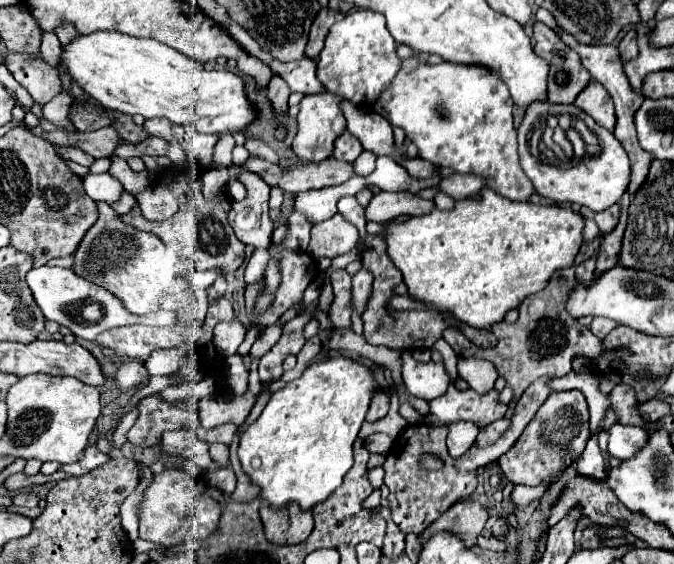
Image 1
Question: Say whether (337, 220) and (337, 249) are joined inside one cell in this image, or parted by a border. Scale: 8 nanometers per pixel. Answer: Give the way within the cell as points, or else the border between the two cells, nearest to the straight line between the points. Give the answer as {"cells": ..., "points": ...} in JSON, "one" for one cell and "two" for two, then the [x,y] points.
{"cells":"one","points":[[347,236]]}

